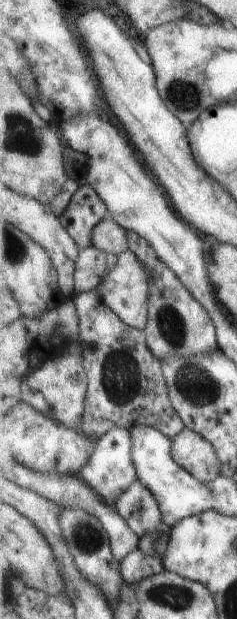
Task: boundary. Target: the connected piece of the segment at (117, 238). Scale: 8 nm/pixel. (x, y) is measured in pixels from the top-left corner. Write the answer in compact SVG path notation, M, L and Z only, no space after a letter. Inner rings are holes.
M114 219L103 221L94 230L92 247L111 254L127 252L130 247L127 228Z

